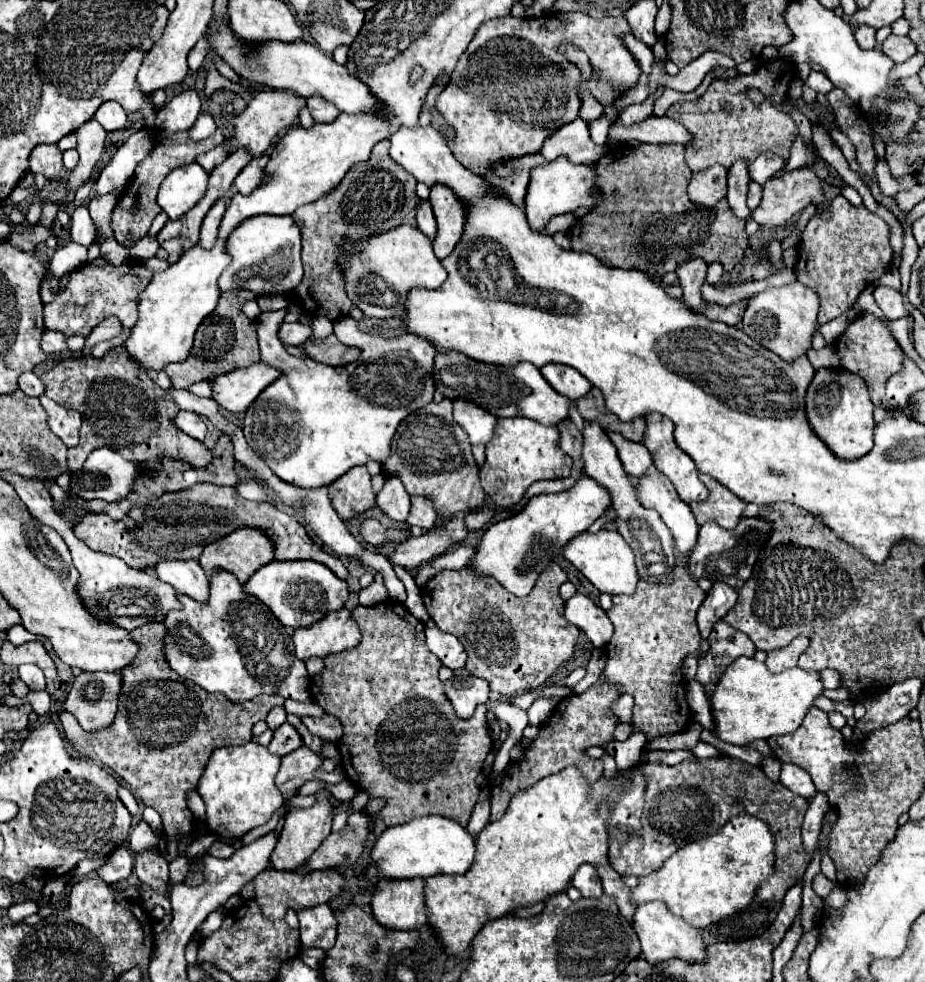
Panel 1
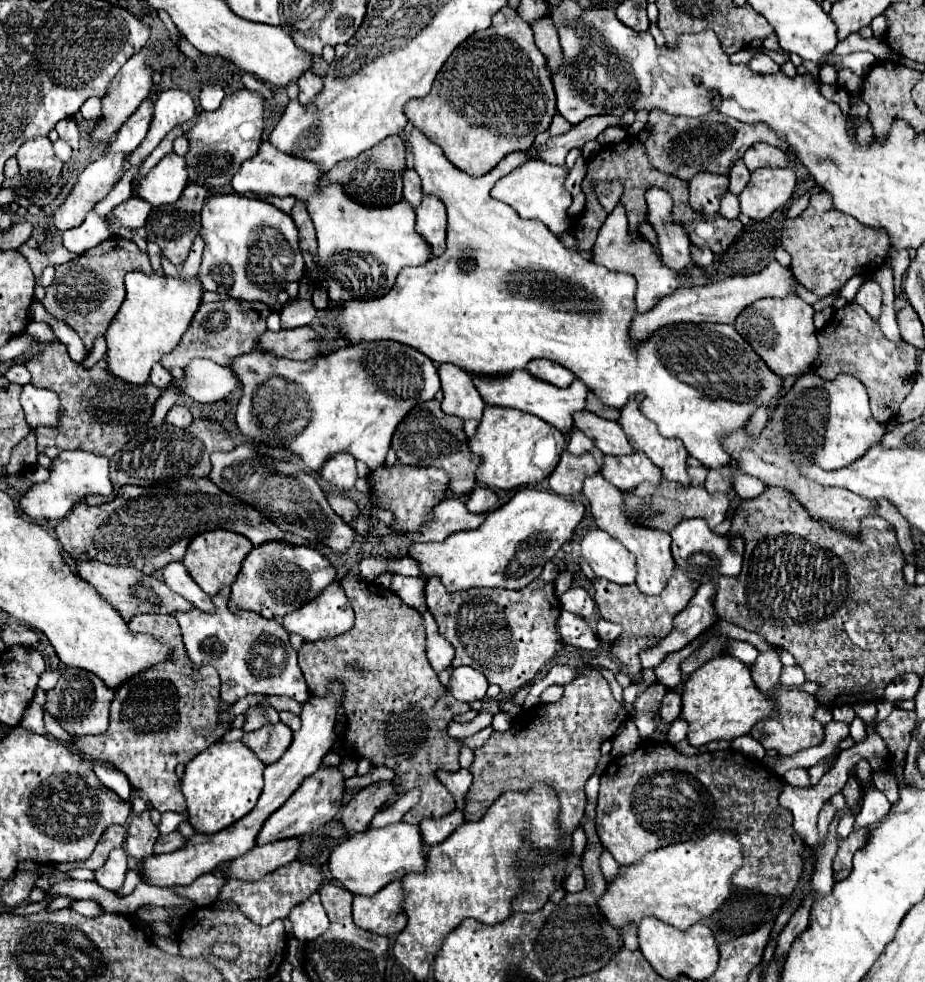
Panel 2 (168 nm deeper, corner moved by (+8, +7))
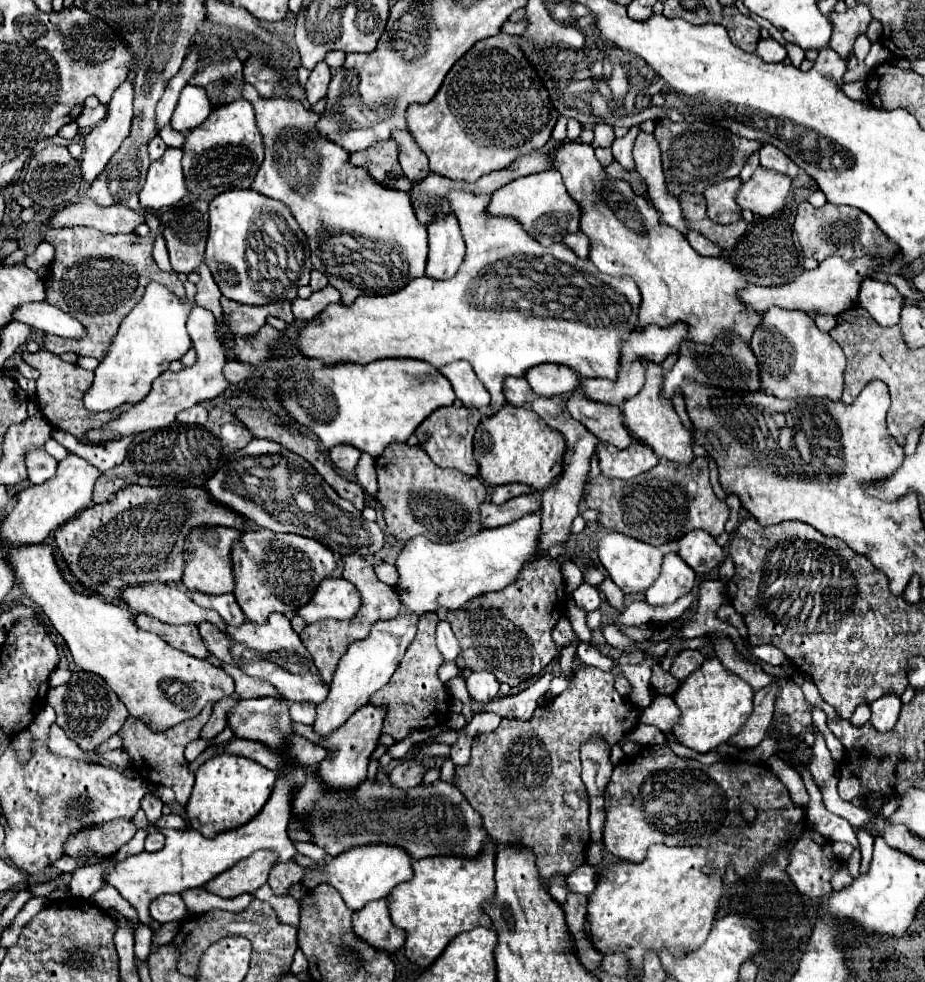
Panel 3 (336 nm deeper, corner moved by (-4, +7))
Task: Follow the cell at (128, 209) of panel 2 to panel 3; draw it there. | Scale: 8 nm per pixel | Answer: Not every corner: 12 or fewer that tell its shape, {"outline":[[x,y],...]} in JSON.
{"outline":[[85,200],[49,220],[55,228],[89,226],[127,234],[151,214],[147,208]]}

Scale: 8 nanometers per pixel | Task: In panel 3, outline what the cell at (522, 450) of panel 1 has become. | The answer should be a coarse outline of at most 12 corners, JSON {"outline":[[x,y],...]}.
{"outline":[[511,404],[475,432],[489,486],[543,490],[561,476],[562,435]]}

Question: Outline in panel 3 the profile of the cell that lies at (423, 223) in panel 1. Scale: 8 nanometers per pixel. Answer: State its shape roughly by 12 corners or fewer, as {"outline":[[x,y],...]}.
{"outline":[[395,130],[399,162],[411,182],[429,174],[429,162],[409,132]]}

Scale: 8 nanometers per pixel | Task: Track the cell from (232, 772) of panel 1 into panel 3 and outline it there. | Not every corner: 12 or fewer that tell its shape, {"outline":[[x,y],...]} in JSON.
{"outline":[[221,752],[185,806],[205,838],[249,822],[277,776]]}

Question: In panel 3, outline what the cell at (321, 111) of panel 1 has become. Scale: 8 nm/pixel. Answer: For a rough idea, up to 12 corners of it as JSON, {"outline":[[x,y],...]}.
{"outline":[[325,62],[313,68],[305,86],[309,104],[327,94],[331,70]]}

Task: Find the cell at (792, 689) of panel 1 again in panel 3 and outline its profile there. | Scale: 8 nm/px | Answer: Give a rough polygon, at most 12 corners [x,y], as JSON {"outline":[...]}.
{"outline":[[717,656],[683,680],[673,734],[711,752],[743,728],[755,690]]}

